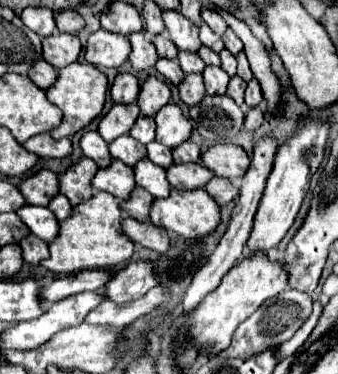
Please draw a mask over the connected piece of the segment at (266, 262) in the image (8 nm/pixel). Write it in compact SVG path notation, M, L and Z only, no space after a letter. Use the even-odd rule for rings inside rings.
M254 254L254 258L242 258L224 278L222 284L208 294L200 306L186 316L190 322L190 336L198 344L198 348L206 352L218 352L230 346L230 338L240 322L244 322L266 298L280 294L288 288L286 270L282 270L282 262L270 260L266 254Z

